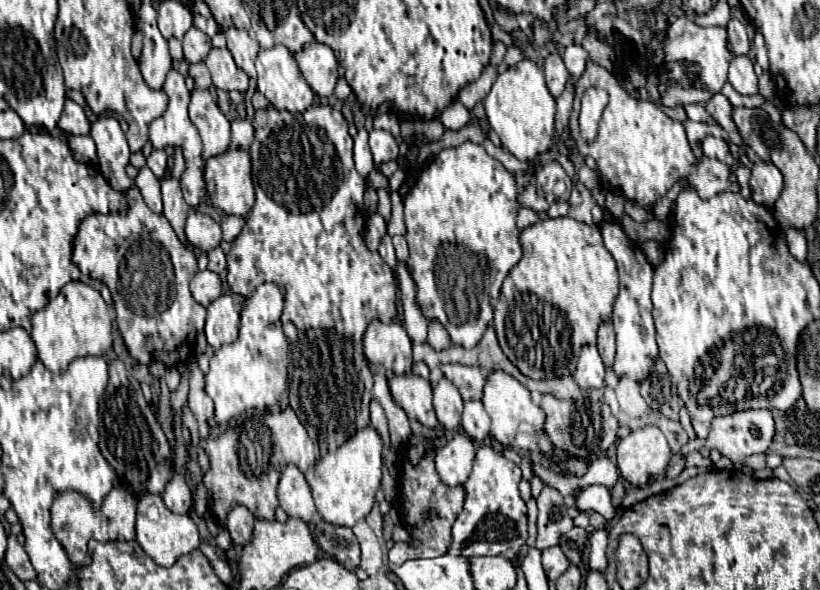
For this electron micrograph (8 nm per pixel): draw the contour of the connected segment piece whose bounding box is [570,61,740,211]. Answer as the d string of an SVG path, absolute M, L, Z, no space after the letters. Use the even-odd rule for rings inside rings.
M588 61L586 71L582 73L576 95L574 95L574 109L570 113L570 135L580 151L582 157L592 157L598 163L600 177L608 183L602 185L608 191L620 191L626 199L638 203L646 211L652 209L652 205L662 199L668 189L684 179L686 187L692 187L702 199L710 199L714 195L734 191L738 193L740 187L736 181L730 181L730 167L718 159L702 157L702 161L696 165L696 157L692 153L692 147L686 137L684 125L658 109L654 103L648 101L638 101L630 97L620 85L614 73L606 71L600 65L594 65ZM596 87L604 89L610 95L610 103L606 105L600 127L598 127L598 137L592 145L584 143L578 131L578 113L580 113L580 97L586 89Z

